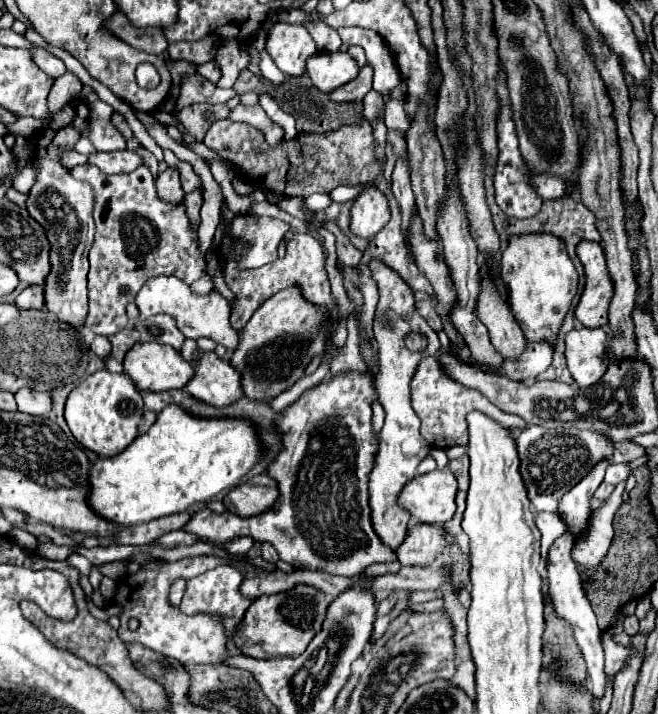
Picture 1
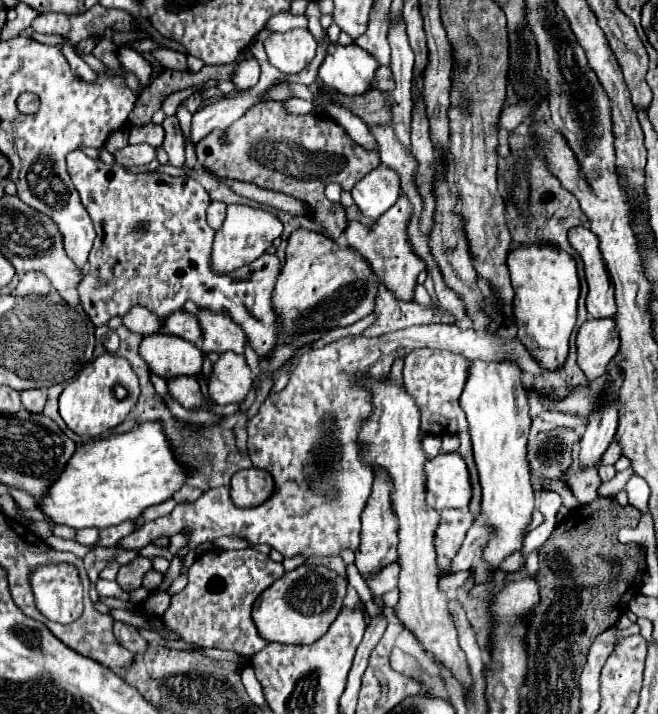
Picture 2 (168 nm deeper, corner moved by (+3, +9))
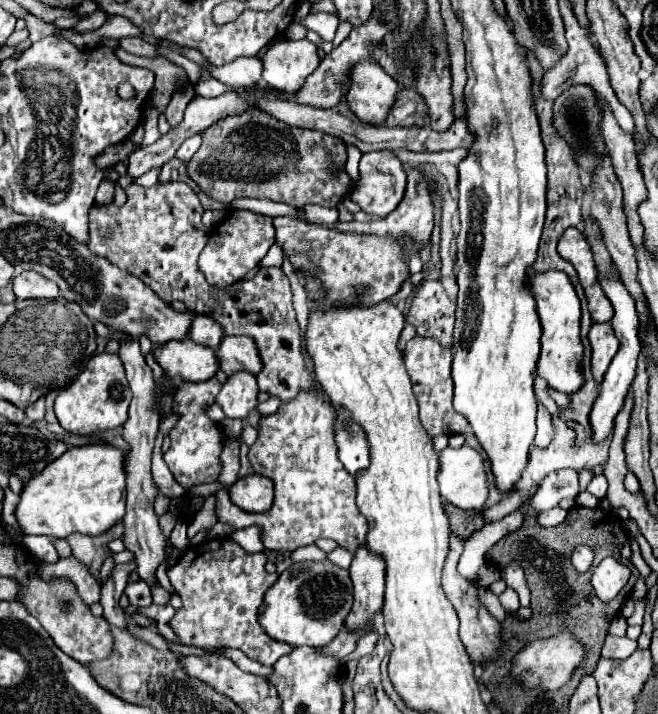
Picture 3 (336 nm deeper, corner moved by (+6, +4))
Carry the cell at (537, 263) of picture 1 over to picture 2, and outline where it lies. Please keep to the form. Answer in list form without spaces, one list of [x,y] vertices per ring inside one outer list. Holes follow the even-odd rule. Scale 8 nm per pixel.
[[[518,245],[508,253],[508,269],[516,293],[516,337],[526,345],[540,367],[558,369],[568,355],[568,339],[576,323],[576,301],[580,293],[576,261],[554,245]]]

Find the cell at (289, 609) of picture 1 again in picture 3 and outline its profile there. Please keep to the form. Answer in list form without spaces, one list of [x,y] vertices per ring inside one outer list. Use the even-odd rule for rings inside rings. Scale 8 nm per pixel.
[[[329,560],[291,564],[269,588],[261,606],[259,622],[263,630],[291,646],[325,646],[341,630],[345,616],[353,606],[353,584],[349,572]]]

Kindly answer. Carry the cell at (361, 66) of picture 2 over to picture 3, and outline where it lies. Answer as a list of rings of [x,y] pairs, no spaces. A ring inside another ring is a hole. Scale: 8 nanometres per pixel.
[[[361,60],[353,68],[345,96],[359,120],[381,126],[395,106],[397,92],[399,84],[375,60]]]

